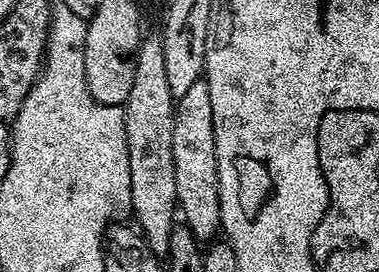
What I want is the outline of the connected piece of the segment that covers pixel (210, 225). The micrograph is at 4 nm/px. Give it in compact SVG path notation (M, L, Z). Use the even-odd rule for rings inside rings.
M204 77L195 81L183 97L175 100L174 128L172 130L171 148L175 163L175 193L177 207L184 226L191 229L191 233L198 241L213 241L221 231L221 202L219 201L219 165L215 153L215 117L211 113L211 89Z

